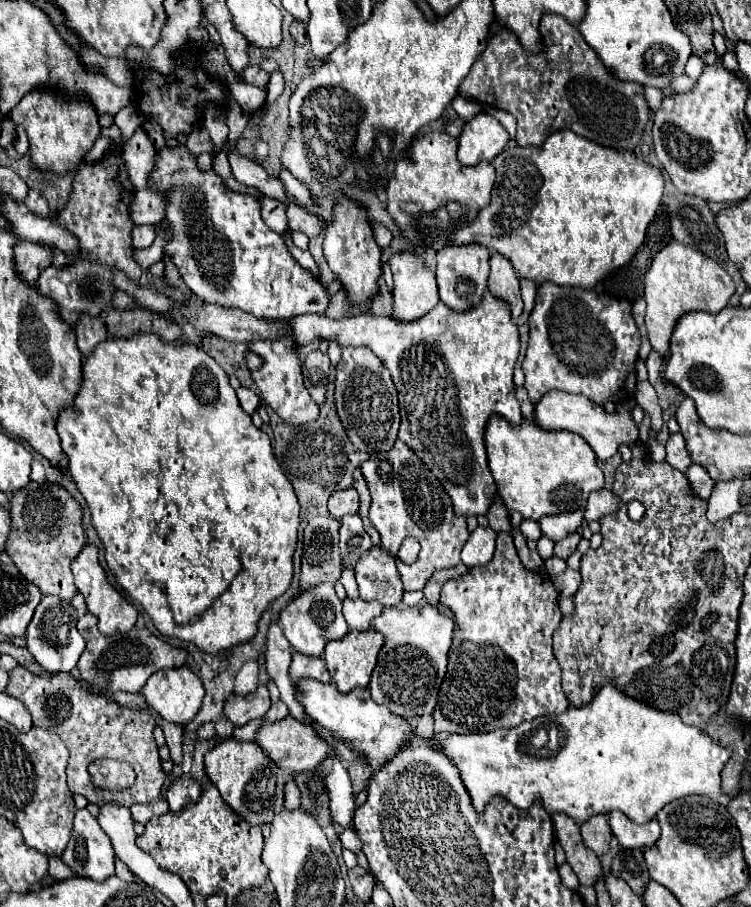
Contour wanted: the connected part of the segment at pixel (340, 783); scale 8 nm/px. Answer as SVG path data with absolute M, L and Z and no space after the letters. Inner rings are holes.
M334 758L332 768L326 776L326 788L330 792L332 822L342 826L344 830L352 830L352 814L356 810L354 790L352 790L348 770L344 768L344 764L338 758Z

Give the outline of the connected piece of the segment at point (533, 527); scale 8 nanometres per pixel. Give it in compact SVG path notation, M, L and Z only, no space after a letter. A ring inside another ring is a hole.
M524 520L518 530L522 532L522 536L524 536L526 540L538 540L538 538L542 536L540 526L538 526L538 522L534 522L534 520Z

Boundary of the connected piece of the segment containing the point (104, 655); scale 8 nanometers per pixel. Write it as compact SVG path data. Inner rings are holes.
M84 614L78 620L78 632L86 640L86 650L80 656L78 662L78 674L80 680L88 682L96 690L104 692L140 692L146 680L158 672L158 670L168 670L168 668L178 668L186 660L186 650L174 648L162 638L150 634L148 630L142 630L142 642L132 640L130 636L104 636L96 628L96 616Z

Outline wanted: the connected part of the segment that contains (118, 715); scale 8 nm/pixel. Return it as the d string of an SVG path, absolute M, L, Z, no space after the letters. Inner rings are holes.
M16 666L10 672L10 680L6 686L8 696L24 702L32 716L32 724L44 730L50 730L60 736L60 740L70 750L70 768L68 772L68 788L72 794L84 796L90 804L102 808L108 800L112 804L124 804L130 808L132 804L148 804L152 800L162 798L162 788L166 782L166 772L162 770L162 758L158 754L158 746L152 736L152 728L156 726L154 716L144 712L132 712L128 708L120 708L118 704L98 696L80 686L72 674L54 674L50 680L30 674L24 666ZM98 758L112 758L128 762L136 772L136 782L128 790L110 792L92 786L88 778L88 764Z

